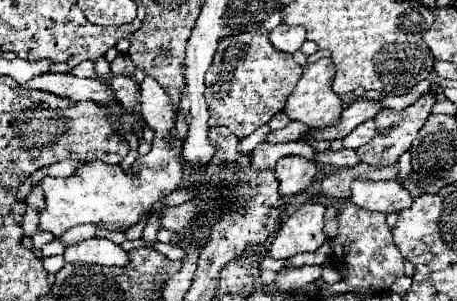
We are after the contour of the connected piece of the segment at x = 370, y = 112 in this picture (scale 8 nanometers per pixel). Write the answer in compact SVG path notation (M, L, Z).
M359 100L353 102L349 108L343 110L341 118L337 124L333 126L325 126L325 128L311 128L309 134L301 140L301 142L315 142L315 140L335 140L335 138L345 138L355 126L359 126L361 122L375 118L377 112L381 112L385 106L375 102L375 100Z

